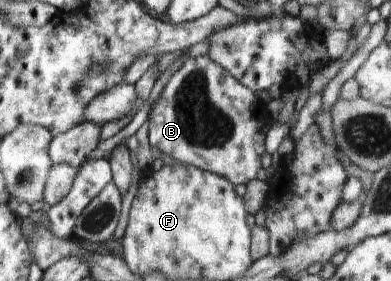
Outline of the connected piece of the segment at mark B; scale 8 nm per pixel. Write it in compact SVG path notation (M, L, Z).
M208 55L190 56L183 60L162 88L158 100L152 105L148 122L148 142L151 146L169 154L184 166L192 165L223 176L234 186L256 179L261 168L260 157L265 152L265 136L272 124L265 114L264 102L257 94L239 83L237 78L226 72Z

